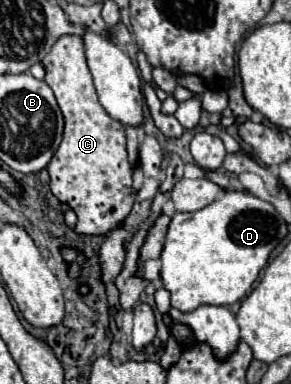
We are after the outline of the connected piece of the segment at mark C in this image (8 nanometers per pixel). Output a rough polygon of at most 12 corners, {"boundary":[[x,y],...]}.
{"boundary":[[83,39],[43,59],[65,117],[47,165],[77,233],[131,213],[125,127],[97,99]]}

